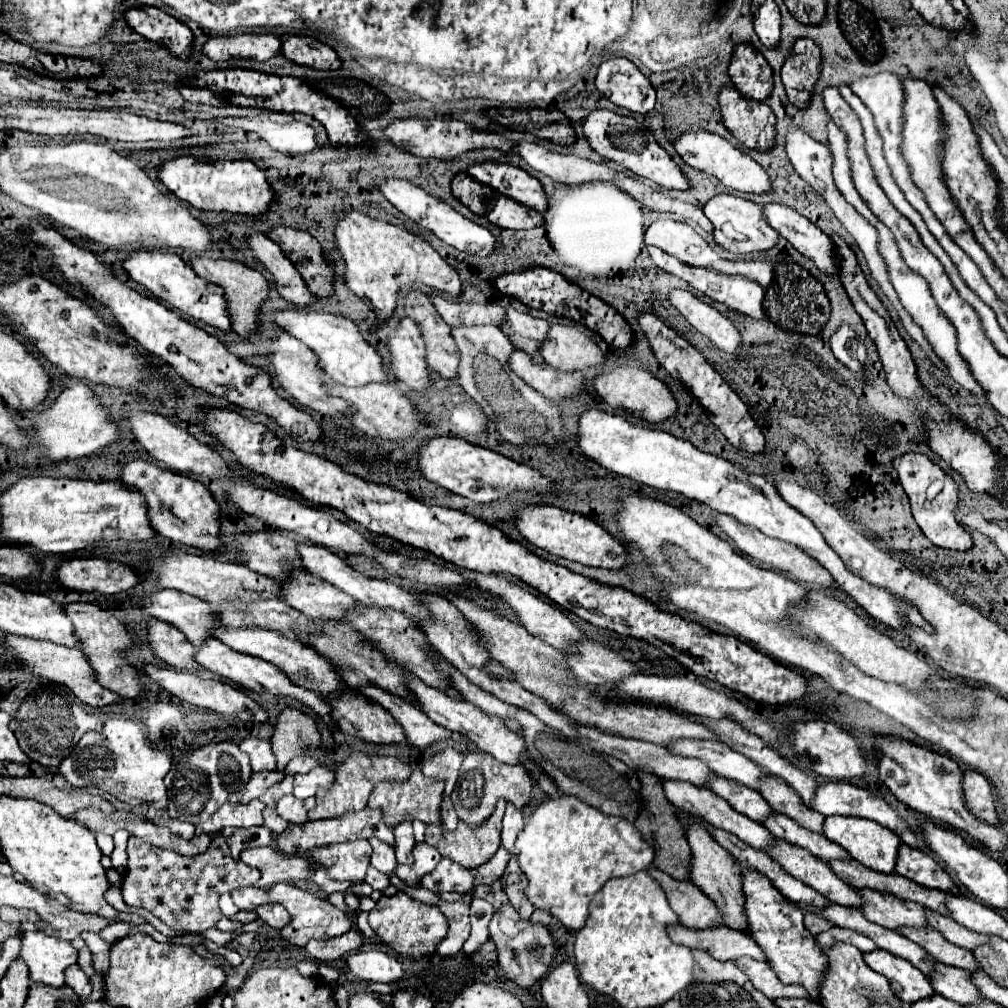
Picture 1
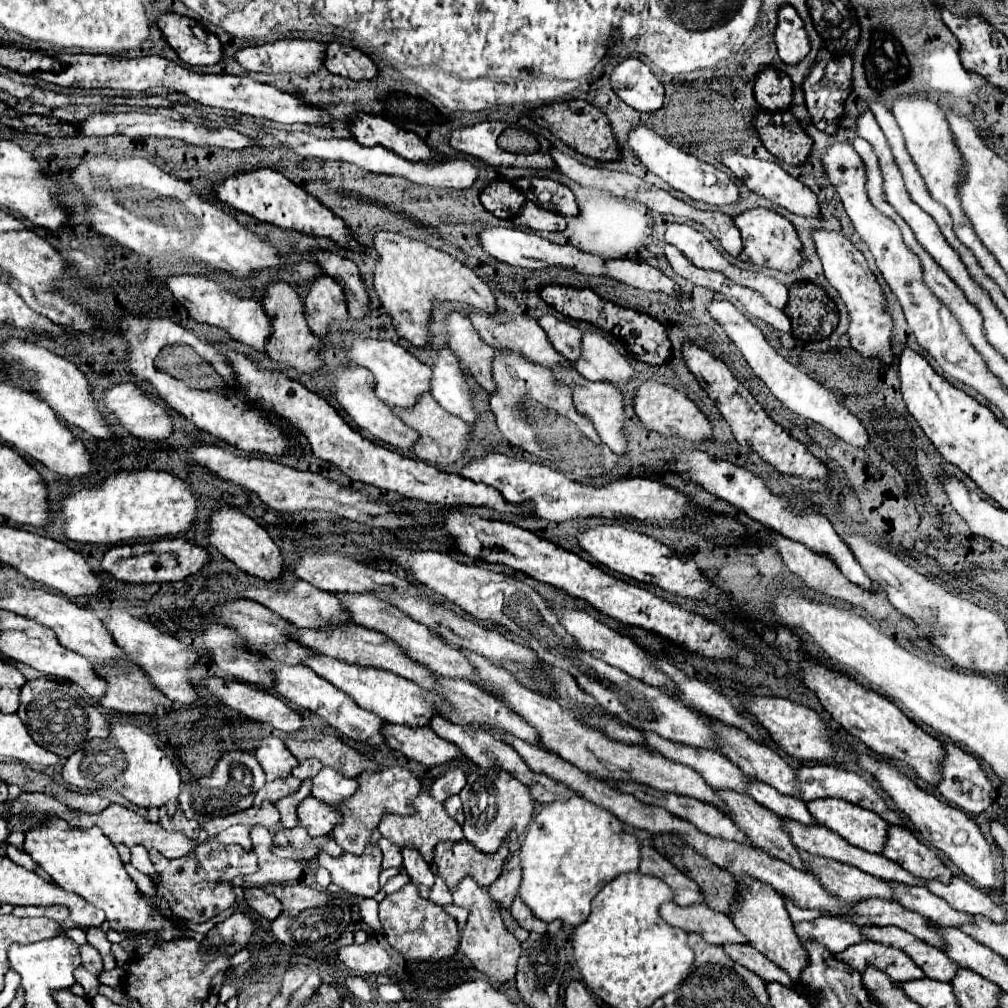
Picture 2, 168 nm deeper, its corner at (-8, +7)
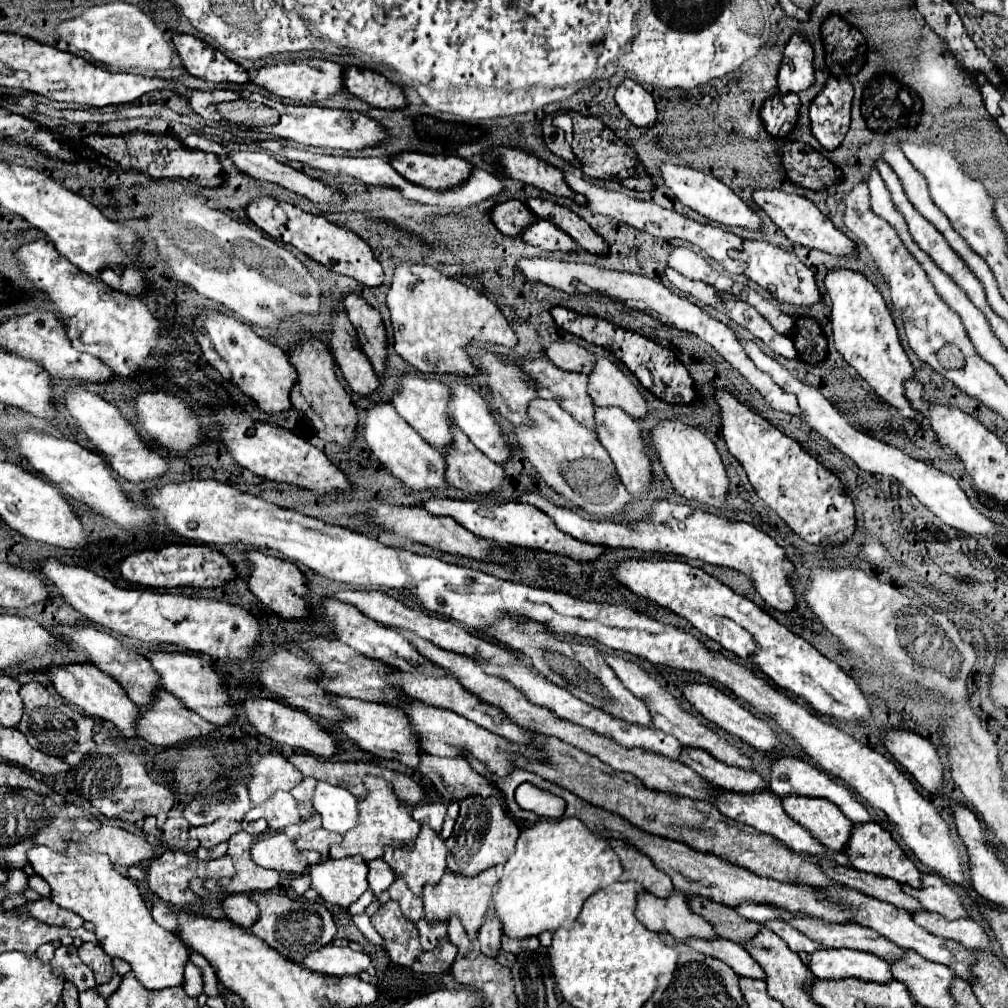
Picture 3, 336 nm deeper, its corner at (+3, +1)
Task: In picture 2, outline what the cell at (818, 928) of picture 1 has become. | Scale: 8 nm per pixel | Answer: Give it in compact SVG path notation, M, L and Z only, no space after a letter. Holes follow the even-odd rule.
M787 902L787 912L789 912L789 918L793 922L803 922L803 920L813 920L813 918L819 918L821 912L819 910L807 910L807 908L799 908L795 906L793 902Z

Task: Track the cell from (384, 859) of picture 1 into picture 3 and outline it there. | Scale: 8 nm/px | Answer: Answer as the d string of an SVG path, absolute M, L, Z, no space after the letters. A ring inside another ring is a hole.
M382 858L370 860L368 868L370 868L370 874L368 874L370 890L378 896L382 890L390 888L390 884L394 882L394 872L392 872L392 868L388 868L388 864Z

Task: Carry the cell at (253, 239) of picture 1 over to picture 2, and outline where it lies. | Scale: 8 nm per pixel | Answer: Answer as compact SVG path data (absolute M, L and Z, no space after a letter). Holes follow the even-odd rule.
M321 274L305 298L305 316L315 336L325 338L331 322L347 320L347 300L343 288L327 274Z

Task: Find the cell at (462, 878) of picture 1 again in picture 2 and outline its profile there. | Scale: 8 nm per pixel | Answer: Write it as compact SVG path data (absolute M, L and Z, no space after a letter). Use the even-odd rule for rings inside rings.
M465 878L457 886L457 890L453 892L453 902L457 906L463 906L463 908L469 910L469 918L467 918L467 924L463 928L463 938L461 938L463 954L485 976L489 976L489 978L493 978L493 980L497 980L501 984L513 980L515 974L517 974L517 960L519 960L519 954L521 954L521 944L503 926L503 920L501 920L501 914L497 910L497 904L491 900L487 890L479 888L475 884L475 880Z

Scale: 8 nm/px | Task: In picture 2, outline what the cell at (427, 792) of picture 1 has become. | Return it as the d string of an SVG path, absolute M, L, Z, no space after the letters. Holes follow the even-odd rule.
M421 792L415 802L413 802L415 814L413 816L397 816L397 814L385 814L381 824L379 824L379 832L381 836L385 836L387 840L391 840L395 846L403 848L403 846L413 846L415 850L419 850L419 854L431 864L433 862L433 850L439 842L459 842L463 840L463 830L461 826L451 820L445 812L445 806L437 800L433 800L429 796L429 792Z

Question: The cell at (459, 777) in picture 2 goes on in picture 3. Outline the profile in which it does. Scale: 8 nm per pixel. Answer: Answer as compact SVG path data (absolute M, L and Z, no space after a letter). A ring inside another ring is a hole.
M428 802L428 804L420 804L412 810L412 818L416 822L424 822L428 824L434 832L440 832L442 830L442 822L444 822L444 816L446 816L446 808L448 804L442 804L442 802Z

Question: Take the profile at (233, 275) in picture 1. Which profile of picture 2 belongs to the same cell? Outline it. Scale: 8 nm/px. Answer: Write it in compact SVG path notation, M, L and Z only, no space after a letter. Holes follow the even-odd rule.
M275 282L265 294L263 308L275 328L275 334L271 336L271 342L267 346L269 358L287 366L287 368L297 370L299 374L317 374L325 366L319 356L321 340L315 338L311 328L307 326L307 320L303 314L303 300L297 296L297 292L285 282Z

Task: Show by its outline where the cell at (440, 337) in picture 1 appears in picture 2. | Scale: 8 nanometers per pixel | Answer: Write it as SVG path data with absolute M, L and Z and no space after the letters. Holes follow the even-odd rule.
M451 314L447 320L449 328L449 348L459 358L461 366L467 366L471 376L489 392L495 392L495 380L491 370L491 358L495 350L487 346L477 330L471 326L471 320L463 314Z

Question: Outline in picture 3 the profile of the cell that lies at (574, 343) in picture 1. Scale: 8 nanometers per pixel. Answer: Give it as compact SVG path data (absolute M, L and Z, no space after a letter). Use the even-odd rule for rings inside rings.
M604 356L596 358L594 370L588 374L588 394L594 404L620 406L634 418L642 418L648 412L646 402L630 376Z

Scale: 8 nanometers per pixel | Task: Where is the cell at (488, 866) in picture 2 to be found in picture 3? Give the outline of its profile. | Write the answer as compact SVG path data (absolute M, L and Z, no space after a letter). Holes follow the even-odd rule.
M488 868L482 874L472 876L472 878L446 870L438 884L426 884L424 886L424 892L422 892L424 916L426 916L426 920L446 920L452 912L456 912L460 916L464 928L468 928L468 934L474 940L474 934L478 932L478 928L484 922L484 914L490 908L496 884L498 884L498 876L496 876L494 868Z

